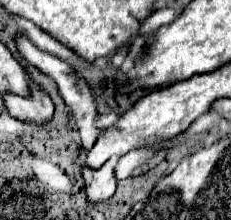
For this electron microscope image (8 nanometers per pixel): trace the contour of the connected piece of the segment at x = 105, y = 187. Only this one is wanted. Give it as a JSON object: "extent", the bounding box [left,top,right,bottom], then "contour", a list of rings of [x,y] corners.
{"extent":[83,158,117,204],"contour":[[[111,158],[99,170],[83,168],[85,196],[87,196],[89,204],[97,204],[97,202],[109,200],[115,194],[115,186],[117,186],[117,180],[115,180],[115,174],[113,174],[115,164],[117,164],[117,158]]]}

